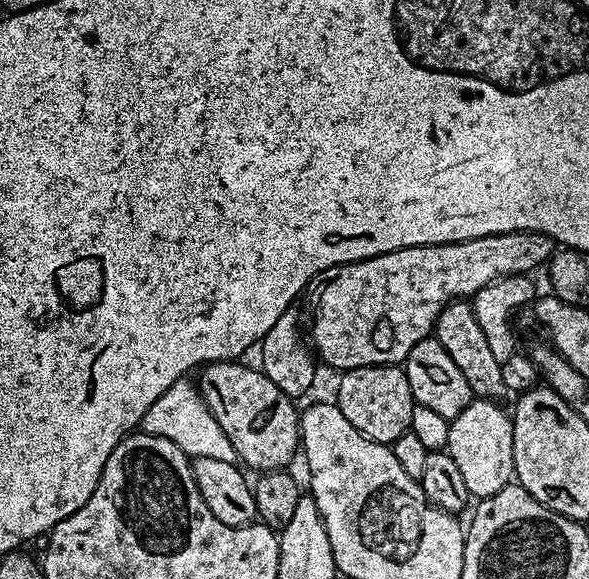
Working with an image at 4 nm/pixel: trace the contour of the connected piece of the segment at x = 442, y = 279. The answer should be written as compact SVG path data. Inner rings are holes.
M494 233L450 244L411 245L365 261L351 261L349 265L325 269L310 289L312 298L308 305L312 308L312 318L308 325L312 328L311 348L321 362L324 360L330 368L339 371L367 365L400 365L407 361L412 348L435 330L444 304L473 296L479 289L501 277L531 272L530 269L540 262L547 262L555 249L556 242L544 233Z

